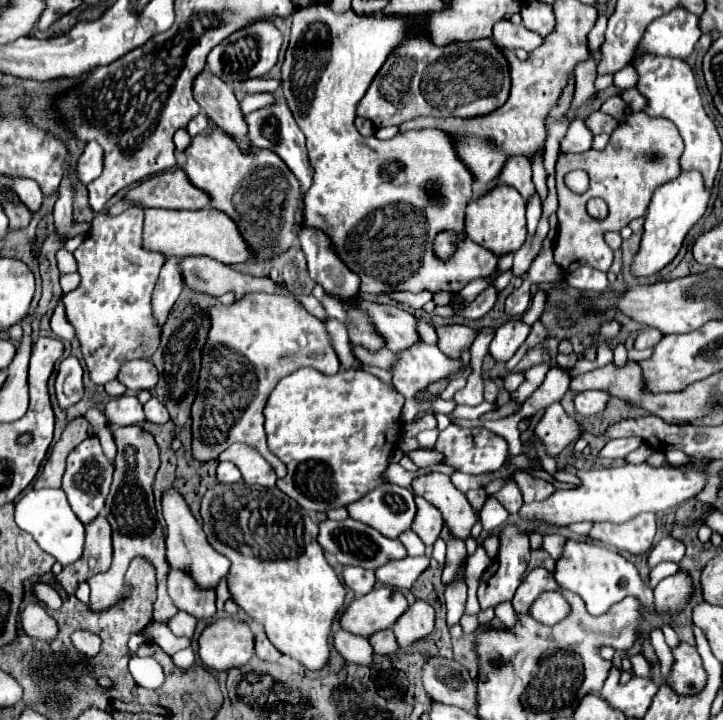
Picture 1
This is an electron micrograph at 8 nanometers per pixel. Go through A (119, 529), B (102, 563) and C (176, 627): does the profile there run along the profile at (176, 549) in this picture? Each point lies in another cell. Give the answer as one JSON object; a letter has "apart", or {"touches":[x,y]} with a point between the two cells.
{"A":{"touches":[165,548]},"B":"apart","C":"apart"}

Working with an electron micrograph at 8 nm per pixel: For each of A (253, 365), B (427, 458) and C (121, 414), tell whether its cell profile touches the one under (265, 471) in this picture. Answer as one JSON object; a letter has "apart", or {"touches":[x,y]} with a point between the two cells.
{"A":{"touches":[256,451]},"B":"apart","C":"apart"}

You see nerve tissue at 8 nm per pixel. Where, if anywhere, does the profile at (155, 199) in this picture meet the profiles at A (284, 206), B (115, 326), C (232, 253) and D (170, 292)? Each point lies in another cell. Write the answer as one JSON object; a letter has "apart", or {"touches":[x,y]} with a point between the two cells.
{"A":{"touches":[196,186]},"B":{"touches":[138,206]},"C":{"touches":[175,209]},"D":"apart"}

